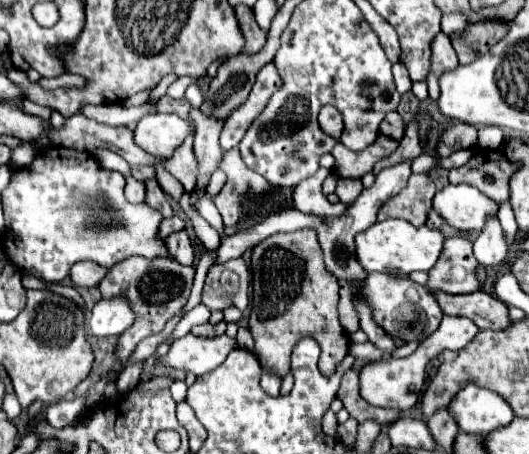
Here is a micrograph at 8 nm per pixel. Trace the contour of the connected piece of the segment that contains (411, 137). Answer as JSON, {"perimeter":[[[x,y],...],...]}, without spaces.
{"perimeter":[[[410,122],[408,128],[406,128],[406,134],[404,138],[400,140],[400,146],[394,154],[390,154],[388,158],[380,160],[376,166],[374,166],[374,174],[378,174],[380,170],[384,170],[384,166],[392,166],[396,162],[404,162],[404,158],[410,158],[412,156],[420,156],[422,154],[422,146],[420,146],[420,138],[418,138],[418,122]]]}

